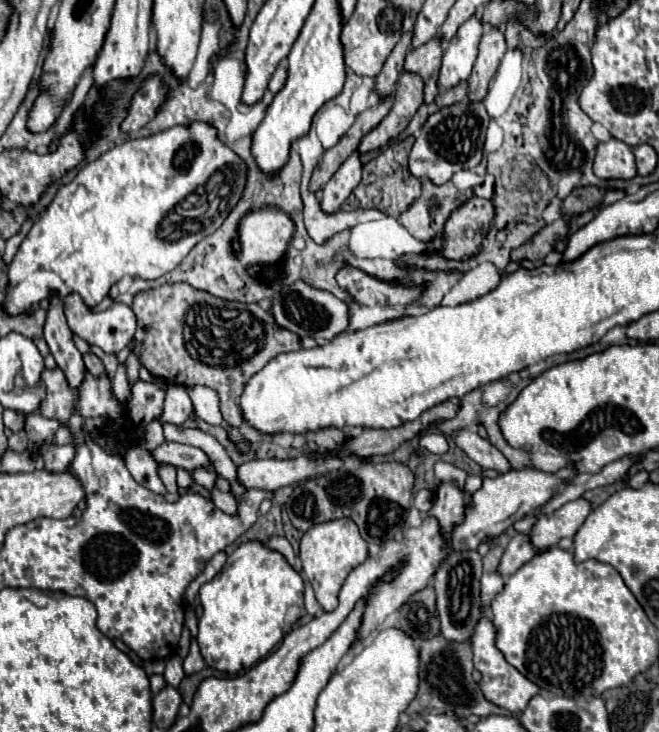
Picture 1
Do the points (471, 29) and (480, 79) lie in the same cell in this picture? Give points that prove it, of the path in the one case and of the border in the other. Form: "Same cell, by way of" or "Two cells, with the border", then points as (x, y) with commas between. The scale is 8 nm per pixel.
Two cells, with the border (468, 79), (471, 76), (472, 68), (474, 67), (474, 62), (476, 61), (478, 55), (479, 43), (483, 34), (483, 25)

